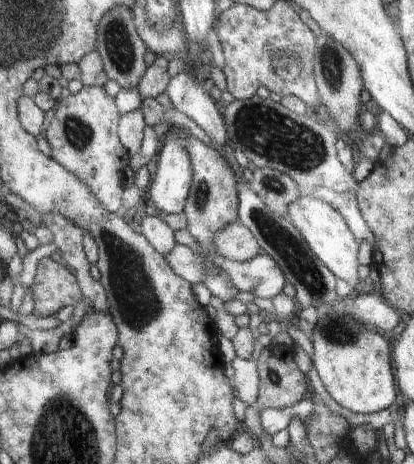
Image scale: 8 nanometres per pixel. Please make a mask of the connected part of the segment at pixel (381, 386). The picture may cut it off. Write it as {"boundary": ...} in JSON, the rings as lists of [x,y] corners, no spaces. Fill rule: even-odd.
{"boundary":[[[332,317],[328,321],[321,318],[311,334],[313,342],[313,366],[329,396],[348,410],[357,414],[371,414],[385,410],[397,398],[391,362],[389,362],[389,344],[379,336],[379,332],[361,324],[357,318],[343,318],[339,322]]]}

